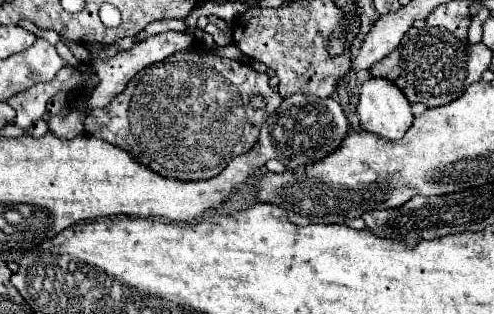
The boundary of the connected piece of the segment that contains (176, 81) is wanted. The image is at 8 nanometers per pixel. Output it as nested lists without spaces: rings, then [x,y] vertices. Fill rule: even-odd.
[[[184,50],[140,70],[128,88],[106,108],[92,110],[92,114],[86,116],[84,132],[128,150],[134,160],[162,176],[178,180],[208,180],[218,176],[232,158],[248,152],[256,144],[260,124],[264,124],[268,114],[274,114],[280,102],[282,96],[268,86],[268,74],[260,74],[252,66],[246,66],[238,60],[200,56],[192,50]],[[252,96],[262,96],[266,100],[266,108],[252,108]]]

